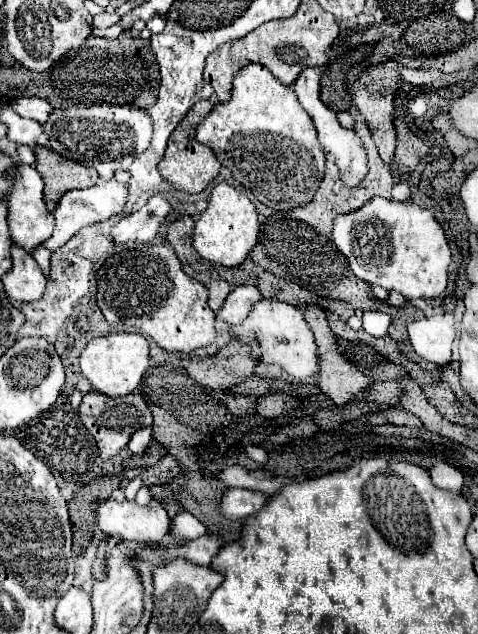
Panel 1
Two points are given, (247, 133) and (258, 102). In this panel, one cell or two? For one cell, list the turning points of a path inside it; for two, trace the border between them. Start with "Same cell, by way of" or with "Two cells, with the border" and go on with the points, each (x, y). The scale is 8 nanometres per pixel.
Same cell, by way of (251, 118)

